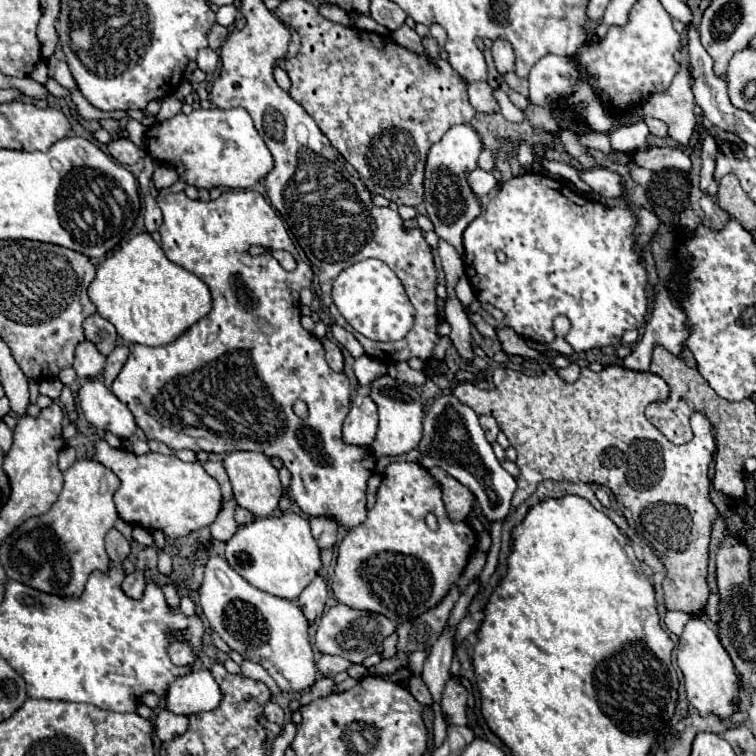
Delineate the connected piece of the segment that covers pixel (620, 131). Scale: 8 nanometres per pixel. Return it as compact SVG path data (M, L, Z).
M638 122L632 126L620 126L608 132L612 150L618 150L618 152L634 152L636 148L646 146L646 136L648 136L648 126L644 122Z

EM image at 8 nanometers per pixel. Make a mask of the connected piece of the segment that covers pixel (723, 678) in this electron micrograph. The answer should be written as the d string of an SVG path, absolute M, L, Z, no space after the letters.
M700 618L688 620L688 624L684 626L684 632L680 634L680 640L678 640L676 660L684 674L686 696L690 700L690 704L700 712L700 716L708 716L708 714L728 716L736 710L736 706L732 706L732 700L738 698L736 668L732 666L728 652L720 644L716 630L710 628L708 622L700 620Z

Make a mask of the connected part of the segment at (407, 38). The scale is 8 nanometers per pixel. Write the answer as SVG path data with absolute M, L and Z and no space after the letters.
M406 24L402 28L398 28L396 32L392 32L392 40L396 44L400 44L400 46L412 50L412 52L416 52L416 54L426 54L426 50L422 46L422 38L412 28L408 28Z

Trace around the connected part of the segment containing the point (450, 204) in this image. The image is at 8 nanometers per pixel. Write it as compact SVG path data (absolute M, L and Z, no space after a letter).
M460 124L452 126L440 142L432 144L428 158L426 158L426 176L424 176L424 204L428 210L428 218L434 224L434 232L446 240L450 246L456 248L456 252L462 256L462 234L468 228L472 220L480 216L480 204L478 198L472 194L466 176L478 166L478 154L482 152L482 140L478 132L474 132L472 126Z

